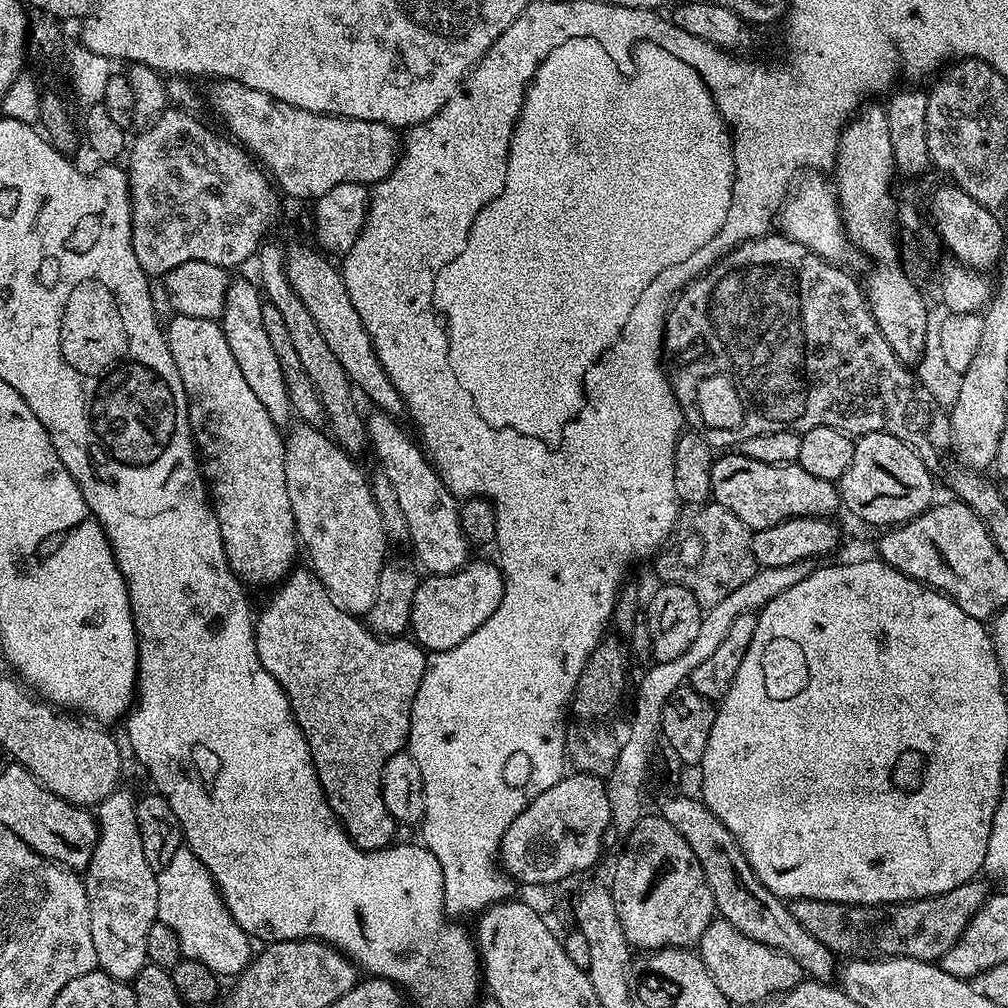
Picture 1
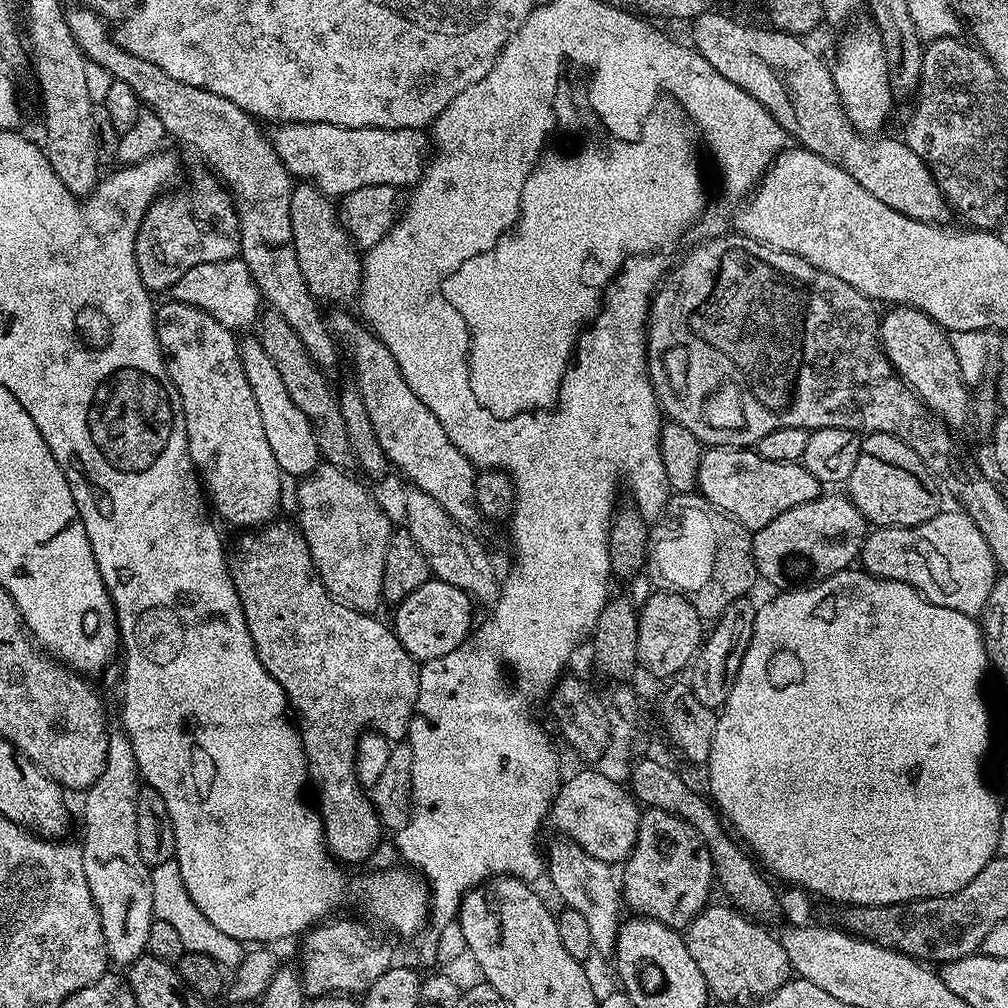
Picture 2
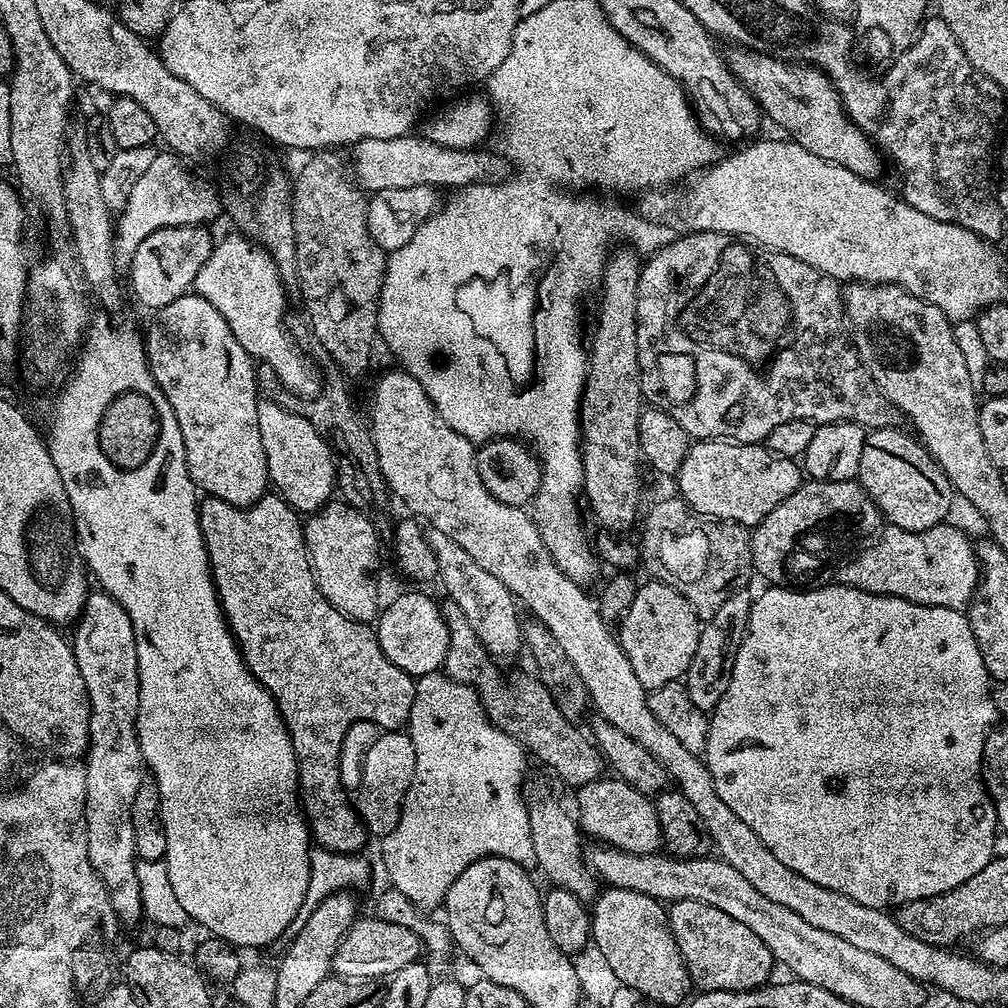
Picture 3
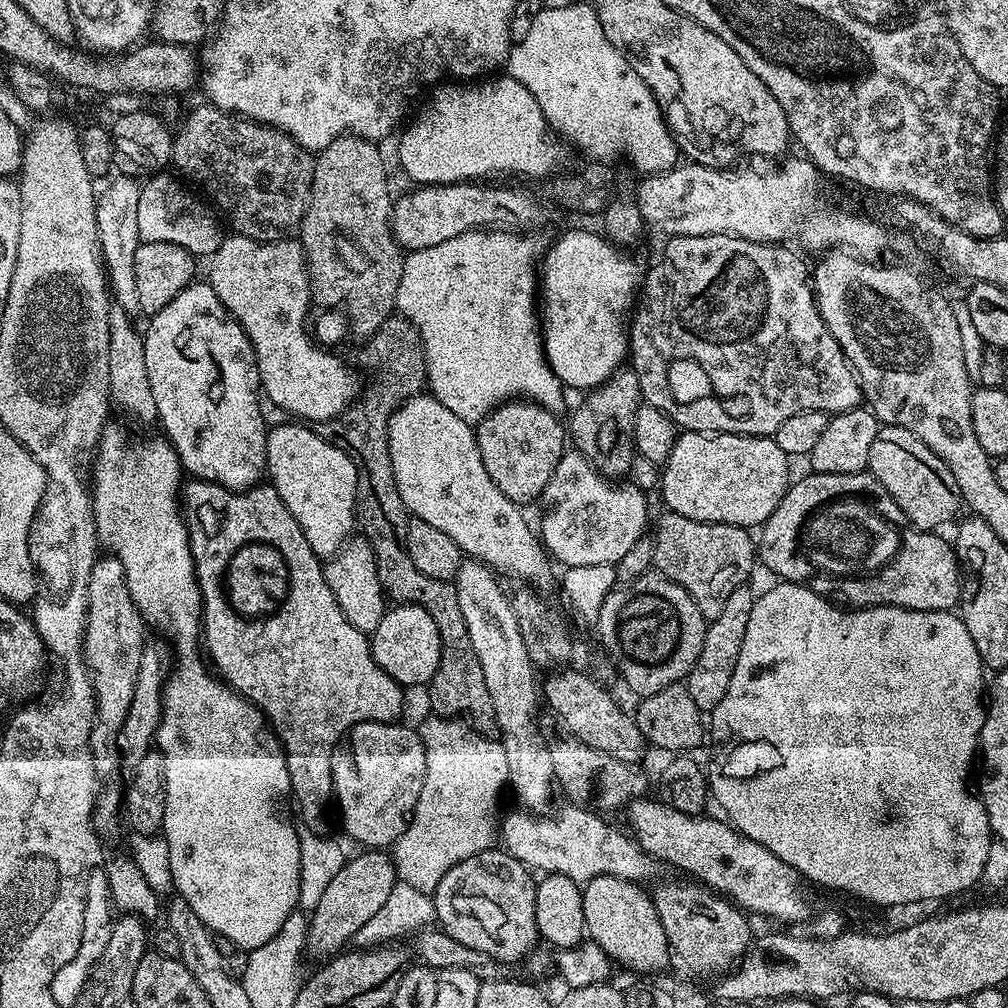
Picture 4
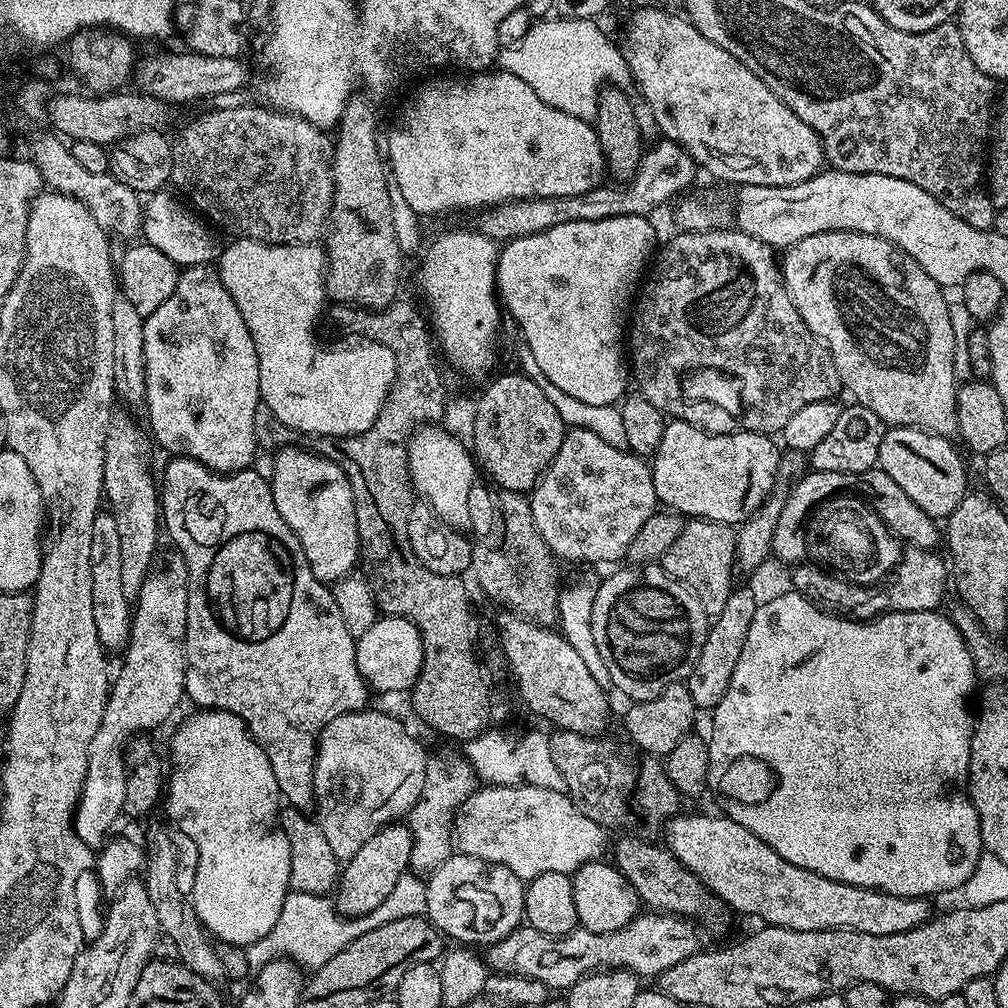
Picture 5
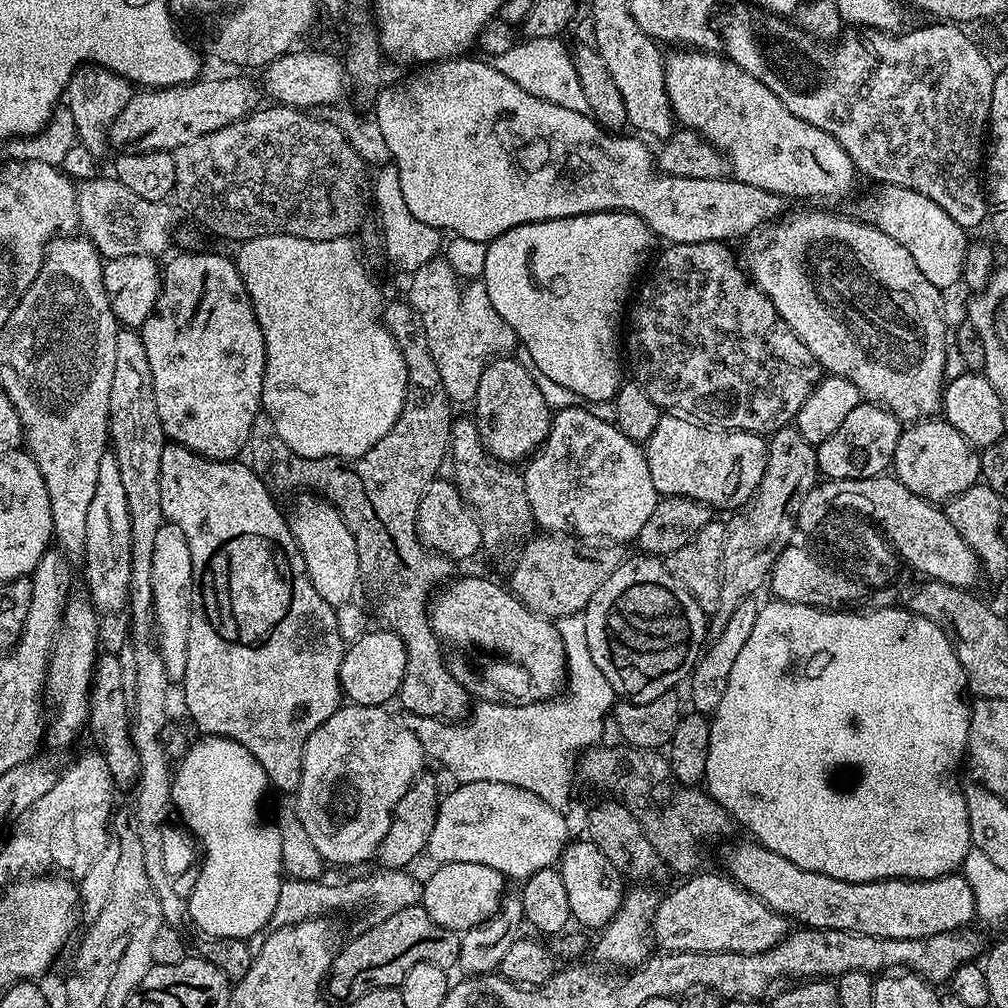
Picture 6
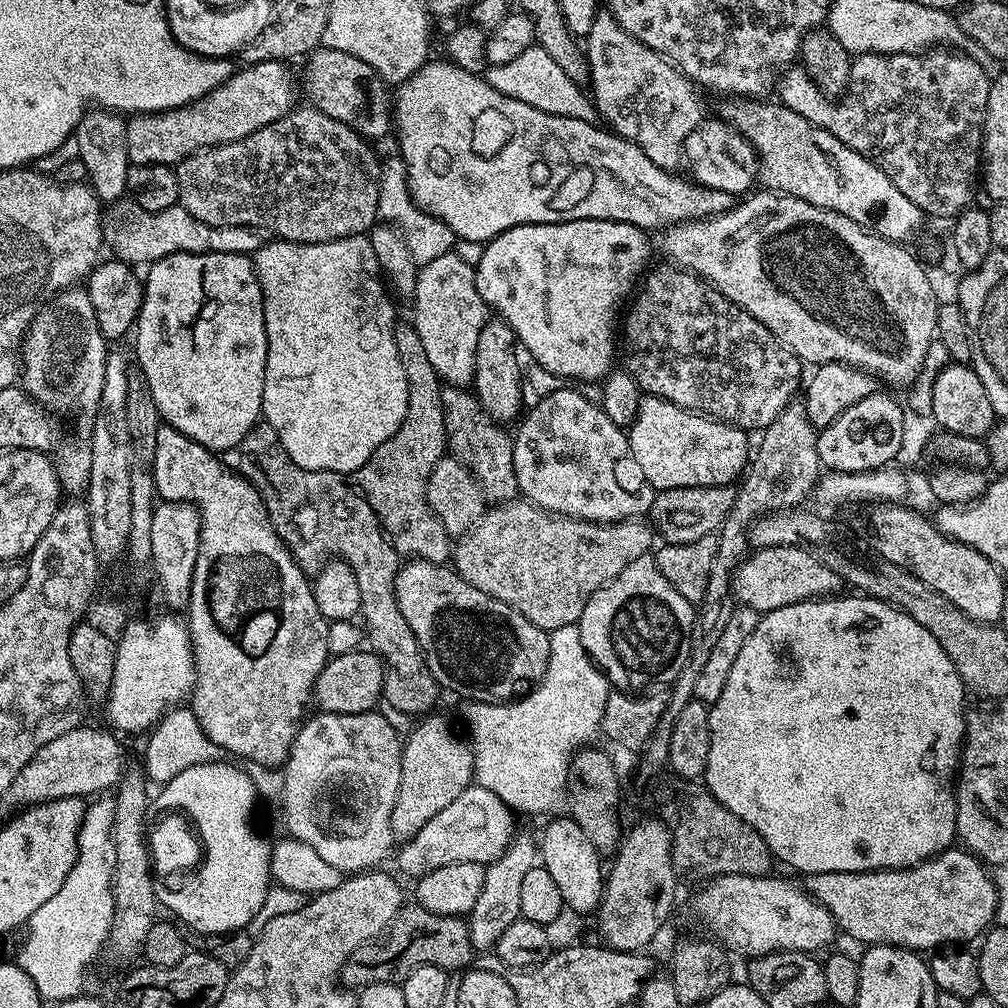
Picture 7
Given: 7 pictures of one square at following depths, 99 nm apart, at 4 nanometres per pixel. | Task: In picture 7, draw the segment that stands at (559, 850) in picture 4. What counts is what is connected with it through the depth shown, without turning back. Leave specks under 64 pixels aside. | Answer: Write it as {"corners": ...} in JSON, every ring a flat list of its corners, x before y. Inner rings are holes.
{"corners":[[473,786,462,790,450,806,438,810,414,838,403,841,395,853,396,864,411,878,419,878,438,870,442,866,450,866,458,862,474,862,490,865,505,852,514,839,512,832,513,809,498,798,498,794,490,794,490,790]]}

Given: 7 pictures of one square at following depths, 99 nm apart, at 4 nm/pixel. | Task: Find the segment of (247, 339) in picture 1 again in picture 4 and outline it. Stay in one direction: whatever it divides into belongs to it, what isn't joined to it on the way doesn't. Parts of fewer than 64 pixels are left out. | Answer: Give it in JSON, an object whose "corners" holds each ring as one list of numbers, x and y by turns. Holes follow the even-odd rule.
{"corners":[[300,422,288,423,292,424,268,428,266,476,272,488,278,490,278,498,286,502,286,510,294,514,294,522,302,526,310,550,314,550,318,557,331,558,348,543,358,524,356,467,346,453,338,450,338,446,323,440,315,427]]}

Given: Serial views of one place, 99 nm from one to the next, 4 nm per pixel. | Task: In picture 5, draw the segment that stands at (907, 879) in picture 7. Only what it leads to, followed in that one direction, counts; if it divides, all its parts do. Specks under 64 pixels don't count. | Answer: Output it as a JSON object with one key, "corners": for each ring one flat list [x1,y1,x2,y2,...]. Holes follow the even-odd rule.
{"corners":[[677,814,668,821,666,833,668,841,666,847,674,853,690,870,714,893,723,900,729,909,741,912,744,916,757,916,760,922,773,928,786,930,830,930,831,928,845,928,851,932,862,934,902,934,922,926,932,915,927,899,918,896,895,896,880,892,876,888,863,888,846,882,834,882,830,878,822,878,822,874,814,874,810,870,802,870,802,866,794,866,786,862,766,842,762,842,746,826,738,826,729,816,684,816]]}

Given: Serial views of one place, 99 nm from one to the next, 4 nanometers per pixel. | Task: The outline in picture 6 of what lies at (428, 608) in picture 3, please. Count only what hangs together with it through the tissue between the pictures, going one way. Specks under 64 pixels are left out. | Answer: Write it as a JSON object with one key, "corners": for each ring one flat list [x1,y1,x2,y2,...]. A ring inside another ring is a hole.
{"corners":[[370,630,358,642,344,649,340,667,340,690,351,703,379,708,387,705,387,700,397,699,402,678,406,674,406,646,398,634,387,630]]}

